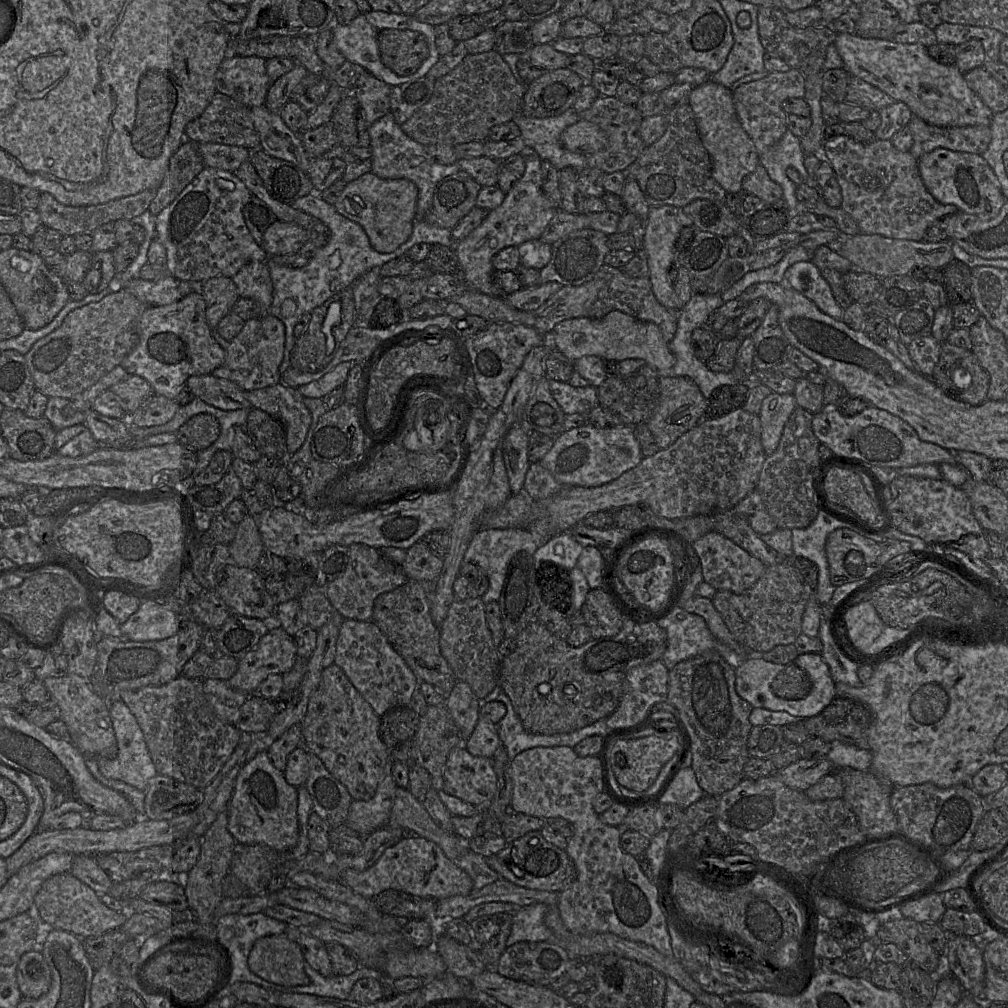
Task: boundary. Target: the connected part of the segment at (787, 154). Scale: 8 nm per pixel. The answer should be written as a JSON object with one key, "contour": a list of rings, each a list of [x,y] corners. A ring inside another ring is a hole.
{"contour":[[[788,129],[778,142],[769,146],[759,157],[759,163],[765,167],[770,178],[781,186],[783,198],[788,204],[790,219],[808,210],[797,199],[797,185],[787,176],[786,170],[796,169],[804,183],[811,187],[818,187],[817,181],[810,178],[805,168],[805,155],[800,138]]]}

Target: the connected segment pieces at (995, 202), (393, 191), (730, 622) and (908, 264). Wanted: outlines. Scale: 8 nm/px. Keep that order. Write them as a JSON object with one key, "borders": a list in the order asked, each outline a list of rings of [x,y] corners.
{"borders":[[[[939,147],[922,155],[919,159],[919,169],[926,188],[936,199],[954,204],[960,211],[975,214],[982,220],[996,217],[1007,201],[997,176],[982,155]]],[[[372,172],[347,183],[334,204],[346,218],[358,223],[367,233],[371,246],[380,253],[389,253],[412,235],[418,201],[418,188],[408,179],[382,179]]],[[[790,562],[766,566],[758,581],[742,594],[716,591],[712,602],[734,638],[748,651],[767,652],[778,645],[794,644],[802,633],[807,601],[813,596],[798,569]]],[[[879,234],[841,235],[842,249],[855,271],[868,271],[879,277],[908,274],[914,267],[945,267],[953,258],[953,239],[941,241],[889,238]]]]}

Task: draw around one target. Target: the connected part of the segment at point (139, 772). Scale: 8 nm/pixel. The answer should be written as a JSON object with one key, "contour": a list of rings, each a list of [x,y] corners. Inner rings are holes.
{"contour":[[[121,699],[110,705],[109,712],[117,740],[118,754],[114,759],[97,757],[99,771],[106,778],[122,781],[145,792],[149,781],[158,773],[149,754],[144,734],[136,718]]]}

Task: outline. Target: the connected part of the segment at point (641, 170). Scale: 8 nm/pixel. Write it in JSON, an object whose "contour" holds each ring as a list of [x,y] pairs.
{"contour":[[[689,103],[669,108],[665,133],[627,168],[626,177],[633,177],[650,207],[664,205],[685,207],[696,199],[725,201],[728,194],[713,178],[710,155],[700,138],[694,112]]]}

